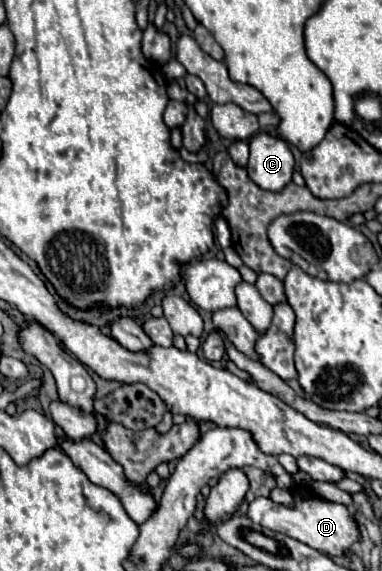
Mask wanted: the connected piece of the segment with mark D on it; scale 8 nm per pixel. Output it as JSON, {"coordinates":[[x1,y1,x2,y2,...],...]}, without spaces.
{"coordinates":[[257,497,249,503,247,517,253,523,259,523,263,527,269,527,271,531,293,537,317,551,327,553,327,555,341,555,359,539,359,531,357,531,353,513,345,505,331,503,331,501,319,501,319,499,309,499,309,501,295,499,295,505,297,505,295,509,289,509,267,497]]}

